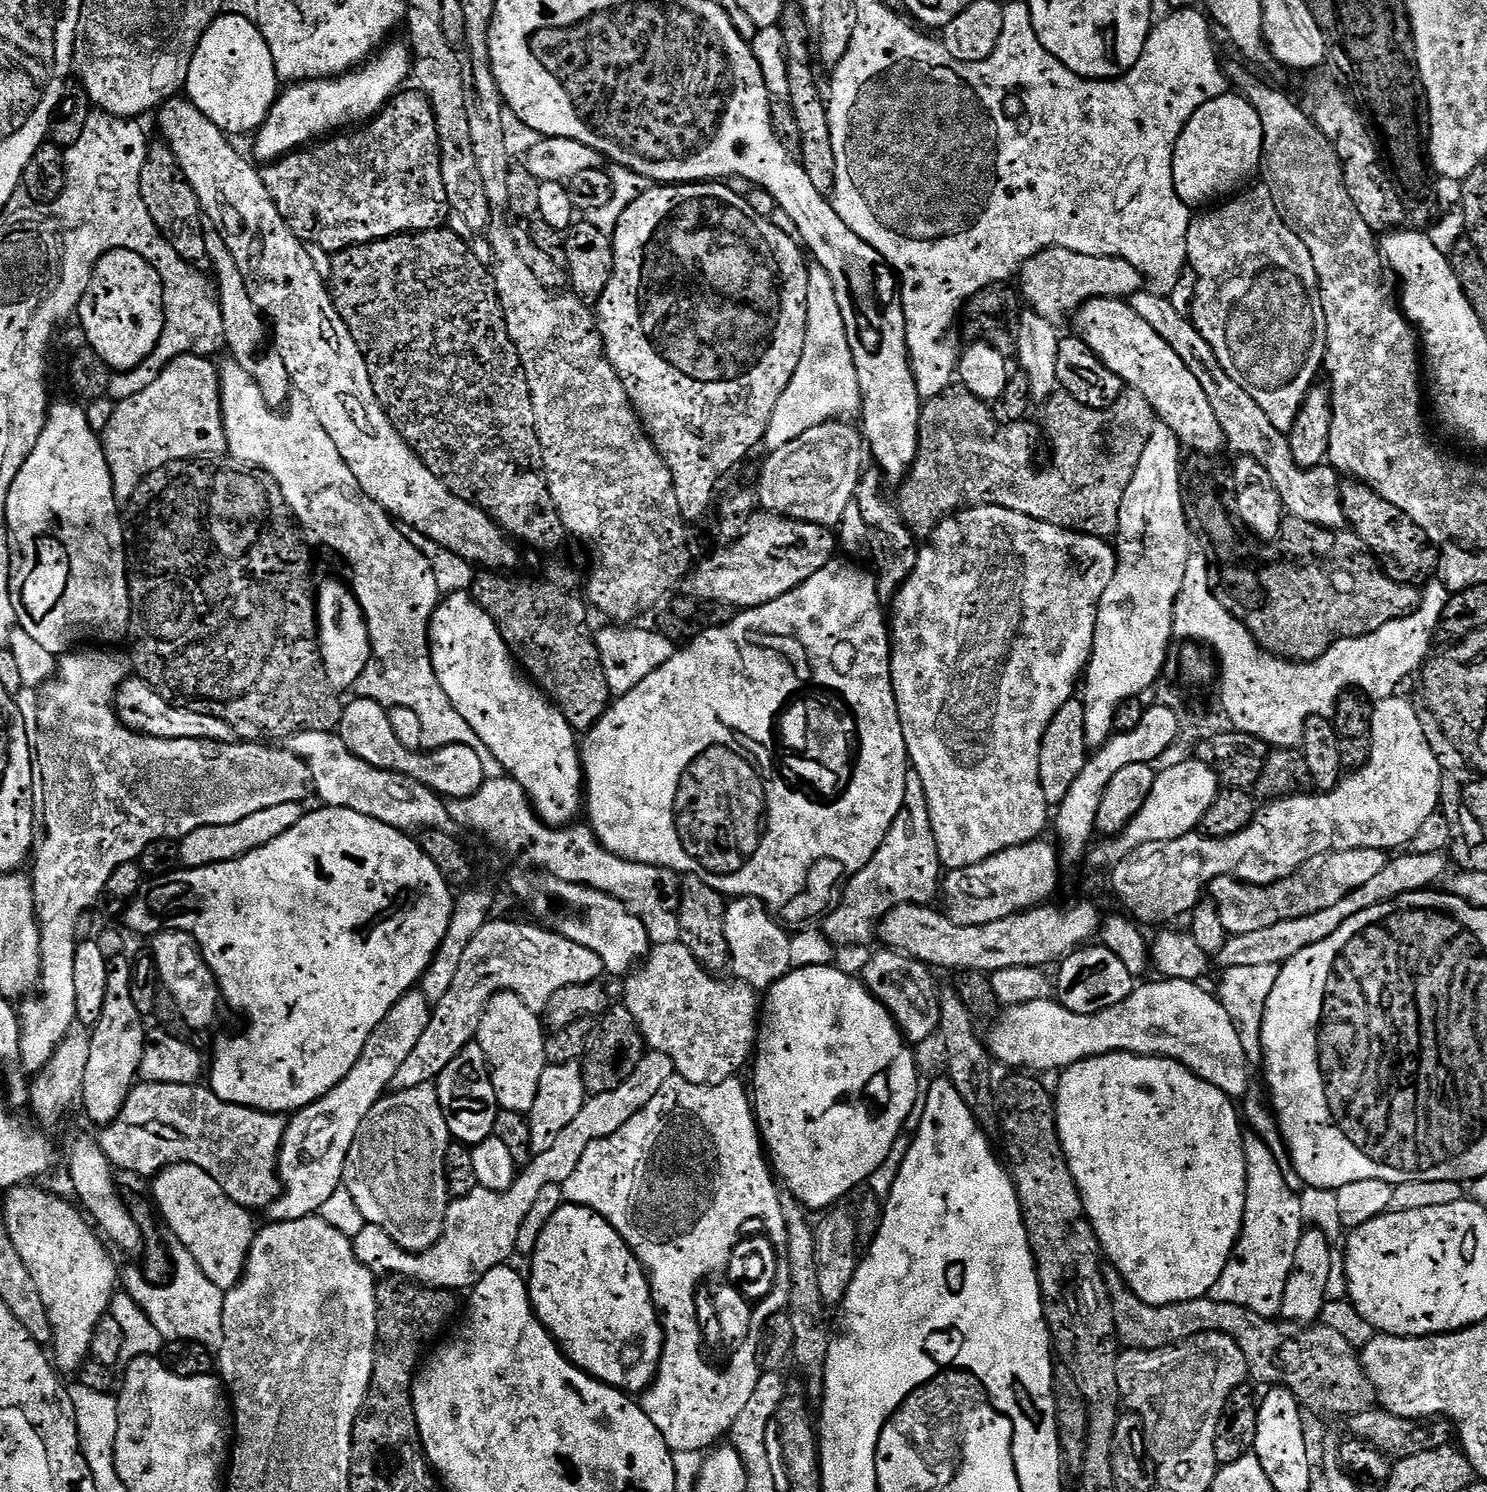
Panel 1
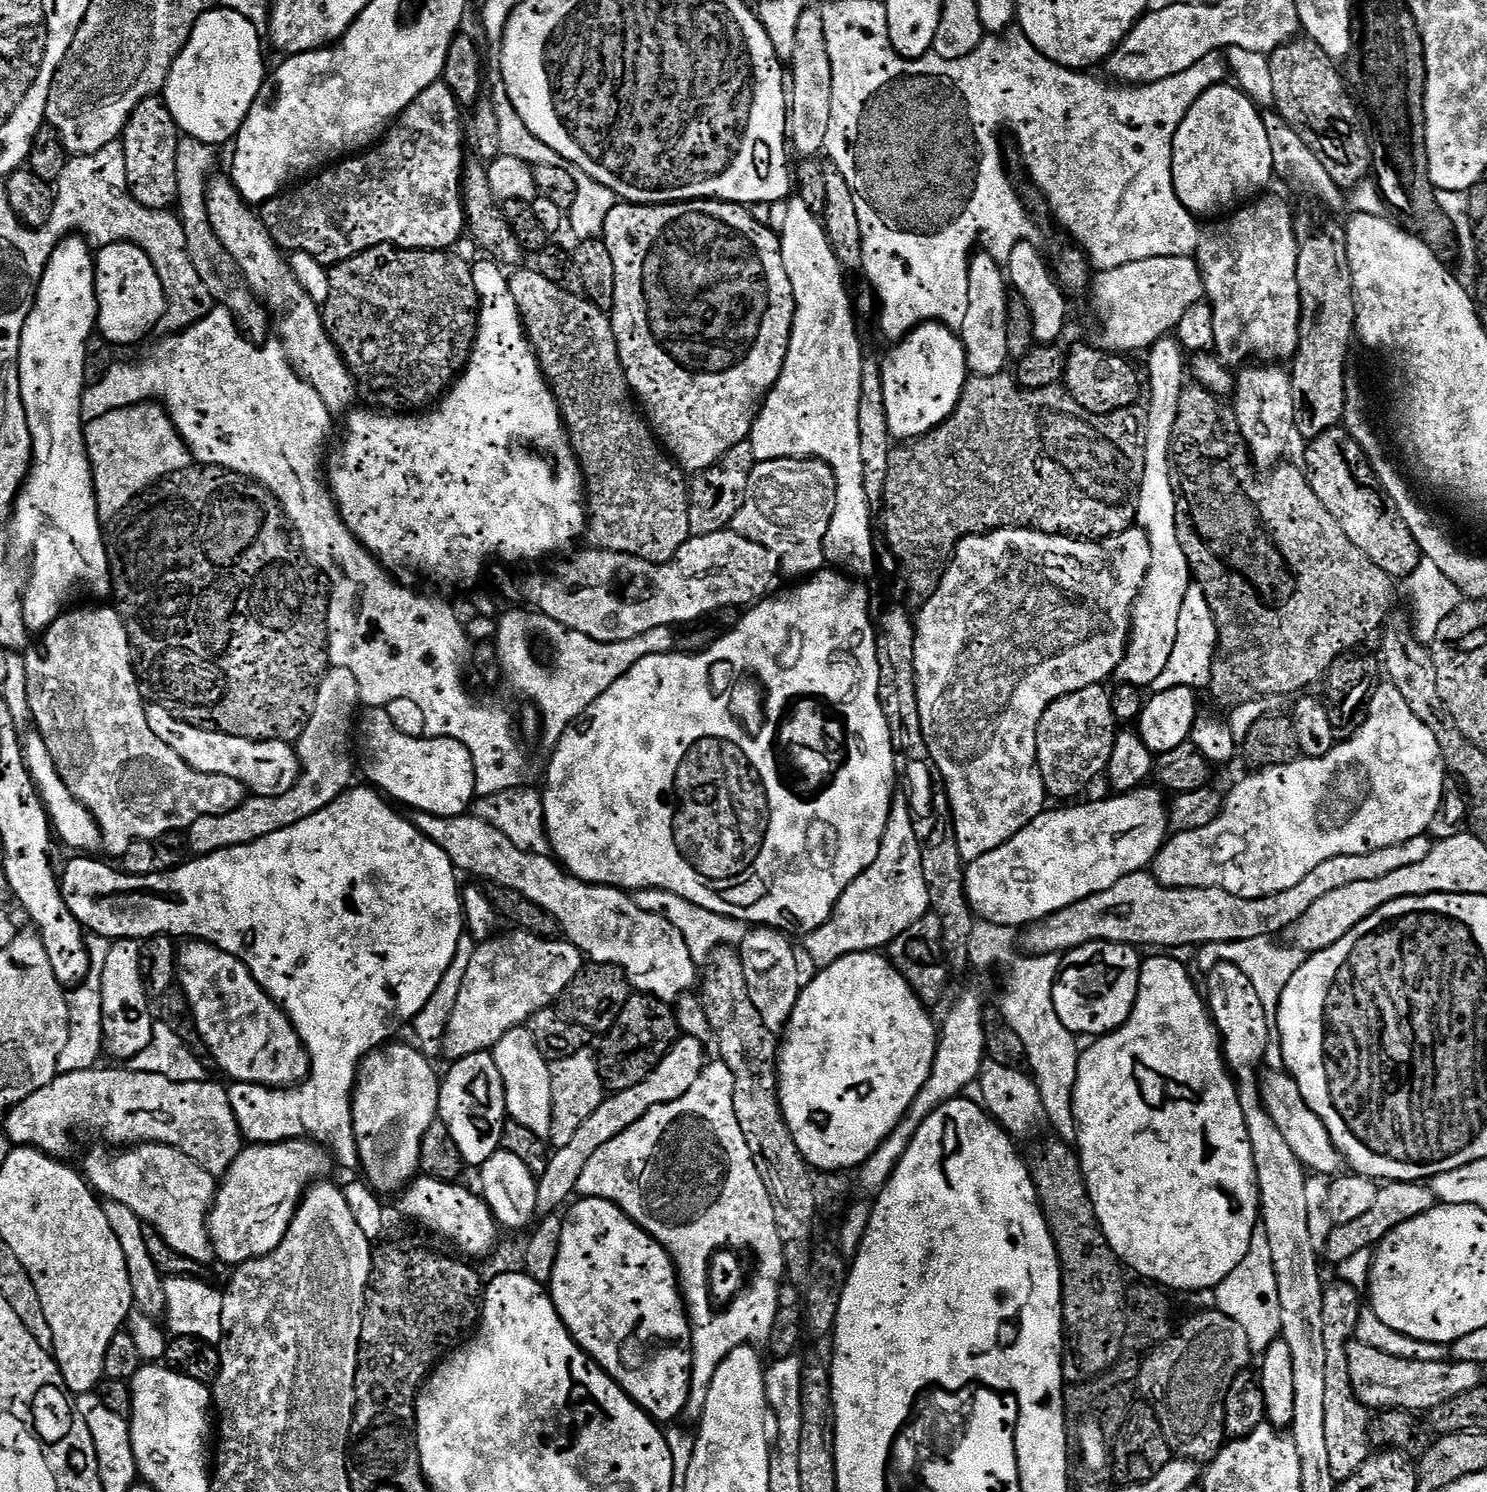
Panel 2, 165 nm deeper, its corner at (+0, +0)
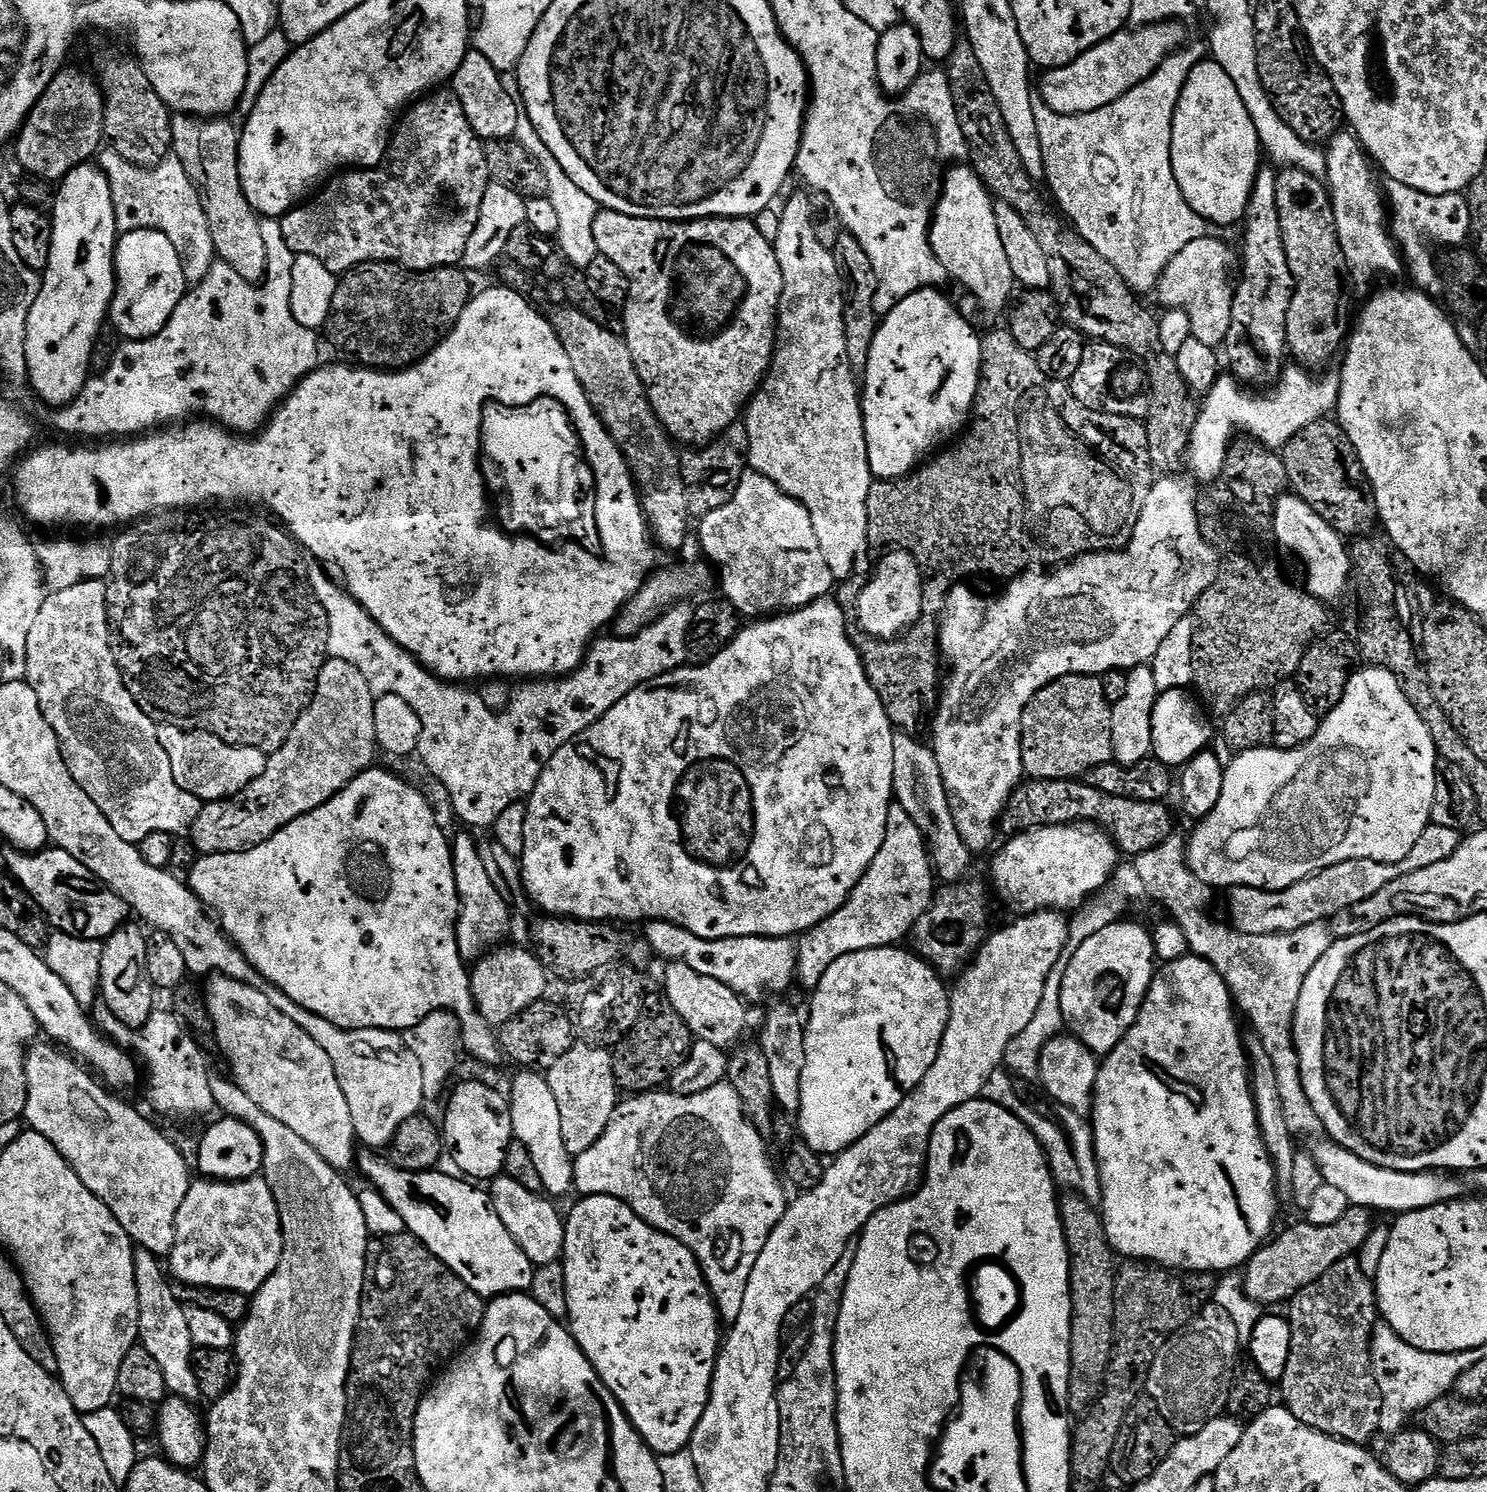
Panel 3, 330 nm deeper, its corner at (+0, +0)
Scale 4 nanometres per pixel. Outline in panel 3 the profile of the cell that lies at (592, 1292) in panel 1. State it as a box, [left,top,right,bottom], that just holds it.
[562,1196,722,1457]

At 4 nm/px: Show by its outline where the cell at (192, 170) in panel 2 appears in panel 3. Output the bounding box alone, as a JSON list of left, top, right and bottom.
[172,114,268,285]

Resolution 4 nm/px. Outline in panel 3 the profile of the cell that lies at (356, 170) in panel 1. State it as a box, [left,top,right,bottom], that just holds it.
[279,90,490,274]

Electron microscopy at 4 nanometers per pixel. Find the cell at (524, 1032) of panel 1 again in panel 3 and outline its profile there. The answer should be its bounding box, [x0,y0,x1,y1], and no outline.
[510,1070,576,1198]

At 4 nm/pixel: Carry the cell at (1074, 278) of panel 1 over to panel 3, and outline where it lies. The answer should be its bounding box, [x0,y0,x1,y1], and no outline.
[1158,234,1234,349]

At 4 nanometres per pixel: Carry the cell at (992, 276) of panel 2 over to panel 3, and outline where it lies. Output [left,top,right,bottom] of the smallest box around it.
[928,166,1017,313]

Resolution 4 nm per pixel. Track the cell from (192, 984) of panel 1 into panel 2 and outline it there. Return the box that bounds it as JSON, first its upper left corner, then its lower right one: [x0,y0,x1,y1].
[178,940,312,1088]

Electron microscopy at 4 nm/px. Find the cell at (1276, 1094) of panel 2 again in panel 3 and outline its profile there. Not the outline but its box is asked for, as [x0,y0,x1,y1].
[1310,1138,1465,1214]

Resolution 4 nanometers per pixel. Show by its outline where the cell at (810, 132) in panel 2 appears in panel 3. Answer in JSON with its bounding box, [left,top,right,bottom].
[742,192,874,581]

